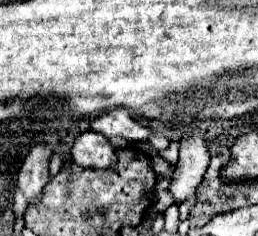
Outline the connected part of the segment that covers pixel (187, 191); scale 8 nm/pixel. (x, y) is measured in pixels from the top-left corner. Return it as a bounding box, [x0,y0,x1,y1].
[168,134,208,204]

